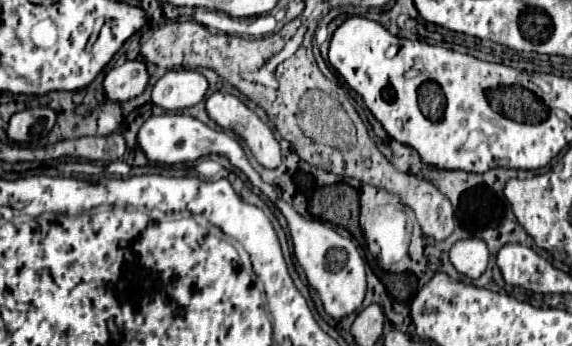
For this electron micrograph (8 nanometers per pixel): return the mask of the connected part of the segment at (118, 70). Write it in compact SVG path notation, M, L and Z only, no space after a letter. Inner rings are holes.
M126 60L114 66L104 78L104 92L112 102L124 102L140 96L148 86L148 70L140 60Z

